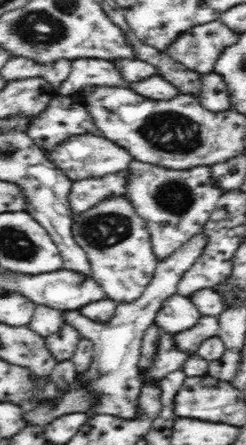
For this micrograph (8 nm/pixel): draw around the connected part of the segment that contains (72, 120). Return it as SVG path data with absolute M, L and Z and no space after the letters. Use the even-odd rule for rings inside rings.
M53 93L51 103L26 129L26 135L43 151L53 151L73 135L101 136L83 105L74 96Z

